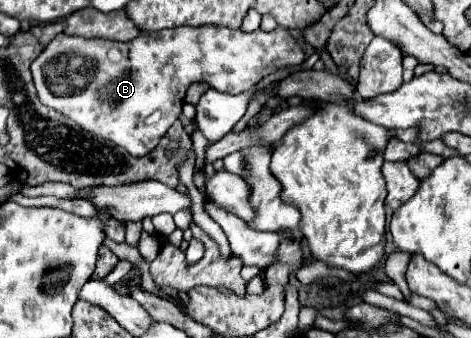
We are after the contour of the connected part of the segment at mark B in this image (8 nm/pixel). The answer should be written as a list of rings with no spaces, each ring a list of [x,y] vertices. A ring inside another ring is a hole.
[[[181,26],[165,32],[141,34],[131,42],[113,42],[99,38],[87,40],[81,36],[61,34],[37,56],[37,60],[31,64],[31,72],[39,92],[39,100],[45,106],[55,108],[57,112],[75,120],[85,130],[125,148],[131,156],[147,156],[165,136],[167,128],[179,118],[185,90],[193,82],[207,82],[219,92],[239,94],[257,86],[271,72],[299,66],[303,60],[305,54],[301,46],[289,34],[289,30],[281,26],[271,32],[243,32],[221,26]]]

